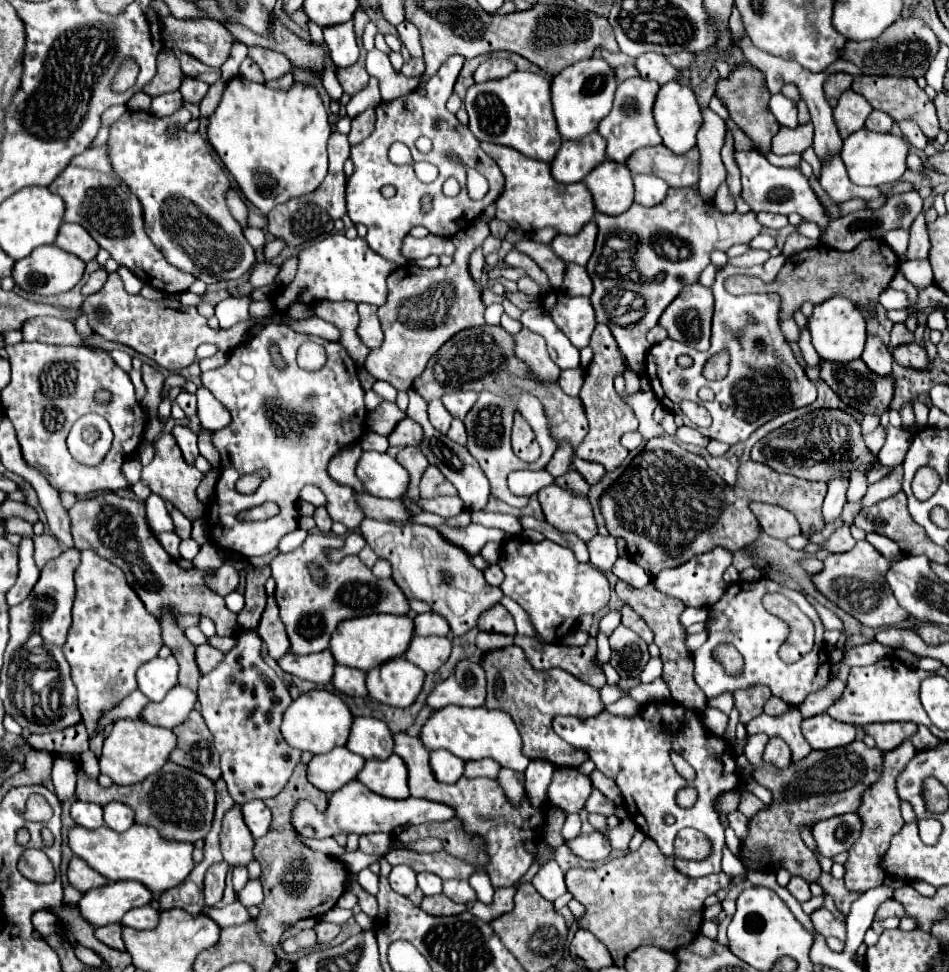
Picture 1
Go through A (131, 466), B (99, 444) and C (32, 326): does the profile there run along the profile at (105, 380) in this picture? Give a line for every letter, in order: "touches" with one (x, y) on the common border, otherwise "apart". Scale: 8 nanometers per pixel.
A: touches (123, 471)
B: touches (70, 429)
C: touches (57, 345)

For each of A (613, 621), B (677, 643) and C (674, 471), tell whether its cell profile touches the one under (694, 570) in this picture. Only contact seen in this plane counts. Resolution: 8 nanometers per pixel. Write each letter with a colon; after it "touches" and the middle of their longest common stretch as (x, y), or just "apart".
A: apart
B: touches (668, 594)
C: touches (695, 555)

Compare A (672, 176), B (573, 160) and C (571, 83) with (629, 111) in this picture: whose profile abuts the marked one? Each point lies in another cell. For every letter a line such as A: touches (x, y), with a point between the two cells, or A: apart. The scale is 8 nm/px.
A: touches (640, 148)
B: touches (606, 142)
C: touches (611, 107)

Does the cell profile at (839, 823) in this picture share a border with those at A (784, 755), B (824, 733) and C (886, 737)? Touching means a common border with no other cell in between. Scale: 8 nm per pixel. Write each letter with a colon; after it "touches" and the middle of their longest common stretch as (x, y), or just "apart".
A: apart
B: apart
C: apart

